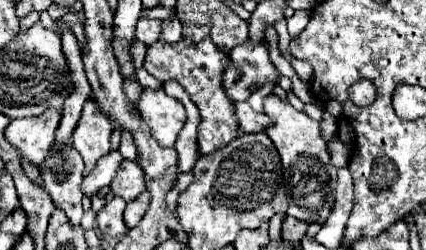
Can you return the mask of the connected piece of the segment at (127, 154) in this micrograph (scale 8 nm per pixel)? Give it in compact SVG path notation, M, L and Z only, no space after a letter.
M112 121L112 125L114 127L118 127L120 131L122 131L122 143L120 143L120 147L118 147L118 151L122 153L122 157L124 159L130 159L130 161L136 161L136 147L134 147L134 143L132 143L132 137L130 137L130 133L128 131L124 131L120 125L116 125L116 121Z

